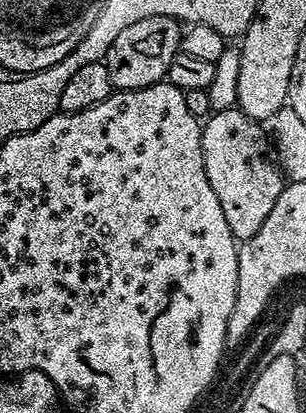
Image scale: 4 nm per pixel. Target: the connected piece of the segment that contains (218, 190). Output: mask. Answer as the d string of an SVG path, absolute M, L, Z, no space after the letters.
M234 107L214 112L201 131L203 163L211 191L215 191L219 207L223 207L227 227L241 243L263 227L283 188L283 174L271 156L270 138L261 129L264 128L258 122Z

